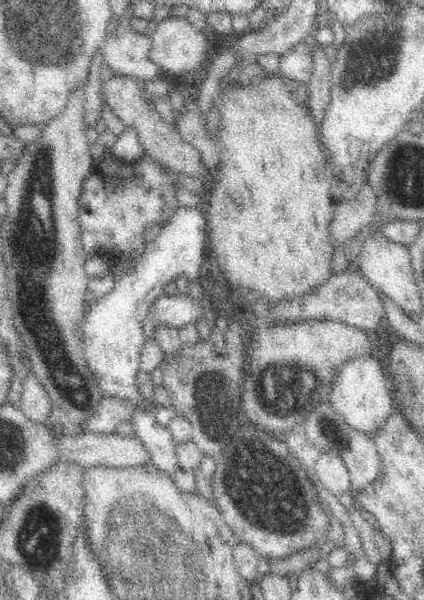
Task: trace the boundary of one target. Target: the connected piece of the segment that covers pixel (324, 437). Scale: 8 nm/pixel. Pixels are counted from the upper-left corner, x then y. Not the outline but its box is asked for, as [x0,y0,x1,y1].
[304,401,379,491]

